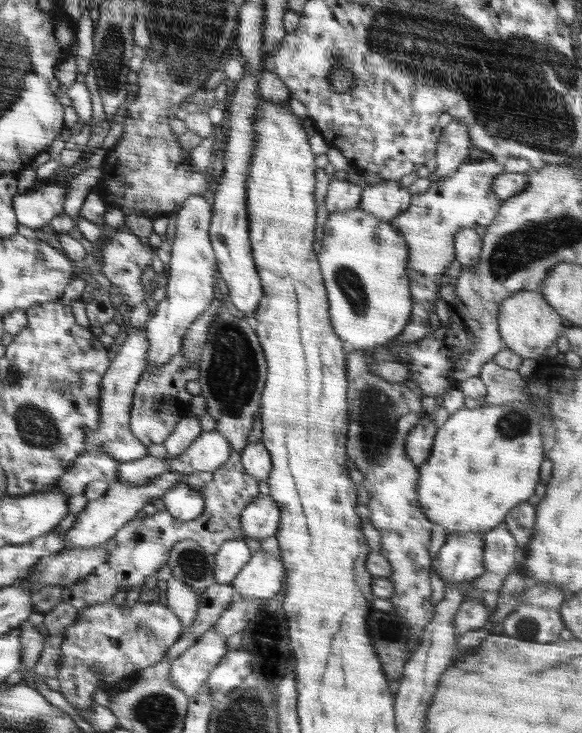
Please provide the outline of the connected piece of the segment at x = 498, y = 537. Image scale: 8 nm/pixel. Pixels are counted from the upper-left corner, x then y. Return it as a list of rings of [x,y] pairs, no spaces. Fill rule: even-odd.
[[[505,522],[484,533],[483,557],[486,571],[499,575],[507,576],[518,567],[518,562],[521,560],[522,554],[517,550],[517,542],[512,533],[506,528]]]

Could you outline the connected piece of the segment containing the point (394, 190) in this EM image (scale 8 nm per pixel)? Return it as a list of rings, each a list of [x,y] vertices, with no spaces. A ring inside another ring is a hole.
[[[388,180],[376,186],[368,185],[363,190],[359,206],[382,221],[391,221],[407,210],[412,196],[410,190],[401,186],[400,182]]]

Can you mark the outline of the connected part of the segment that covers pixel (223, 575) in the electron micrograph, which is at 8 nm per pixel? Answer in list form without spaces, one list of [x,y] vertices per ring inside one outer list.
[[[240,537],[226,541],[214,555],[214,579],[216,584],[228,584],[250,560],[252,551],[247,541]]]

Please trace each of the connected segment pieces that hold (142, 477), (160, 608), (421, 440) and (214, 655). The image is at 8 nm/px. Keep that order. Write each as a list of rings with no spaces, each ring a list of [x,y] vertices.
[[[167,454],[165,458],[156,458],[151,455],[120,462],[118,466],[118,476],[114,481],[122,481],[126,485],[144,485],[158,475],[170,470],[170,462],[175,456]]]
[[[112,600],[103,604],[96,604],[77,612],[77,618],[65,628],[63,642],[60,643],[60,657],[57,663],[57,679],[60,682],[60,691],[66,702],[80,712],[90,712],[94,708],[92,694],[108,684],[116,684],[128,678],[136,678],[142,670],[161,662],[167,651],[180,635],[182,628],[180,620],[170,609],[162,604],[152,602],[136,602],[132,606],[123,603],[117,606]]]
[[[425,418],[408,432],[405,449],[417,467],[422,466],[430,456],[436,431],[437,426]]]
[[[213,627],[204,635],[200,635],[194,645],[172,662],[170,681],[178,689],[182,689],[188,698],[201,690],[210,671],[214,670],[229,652],[226,639]]]

